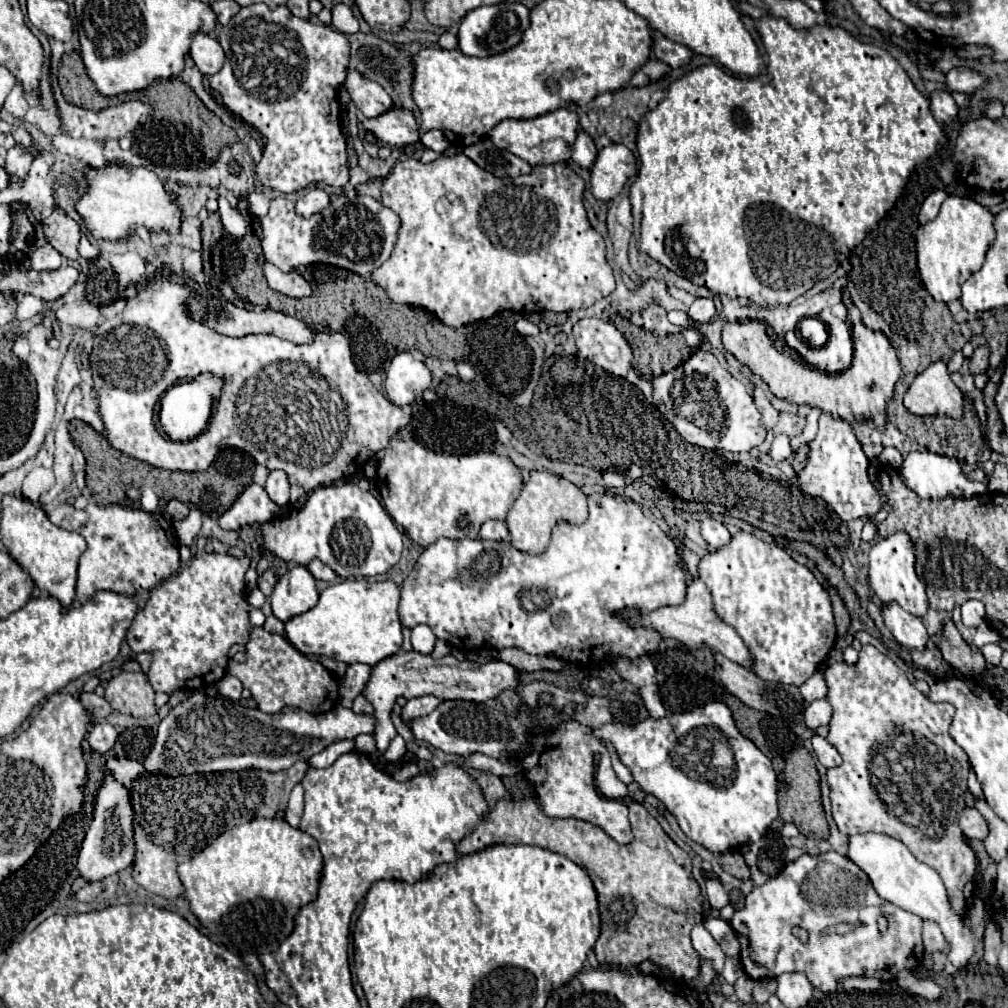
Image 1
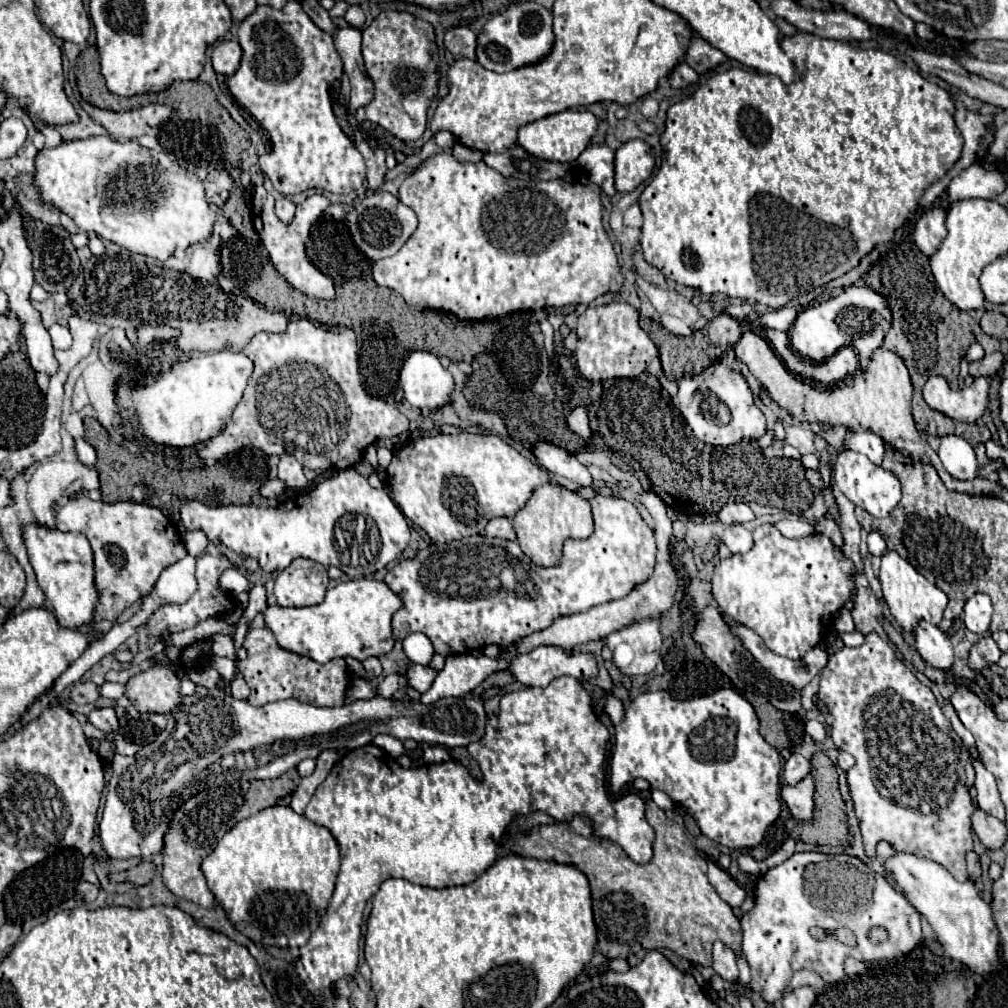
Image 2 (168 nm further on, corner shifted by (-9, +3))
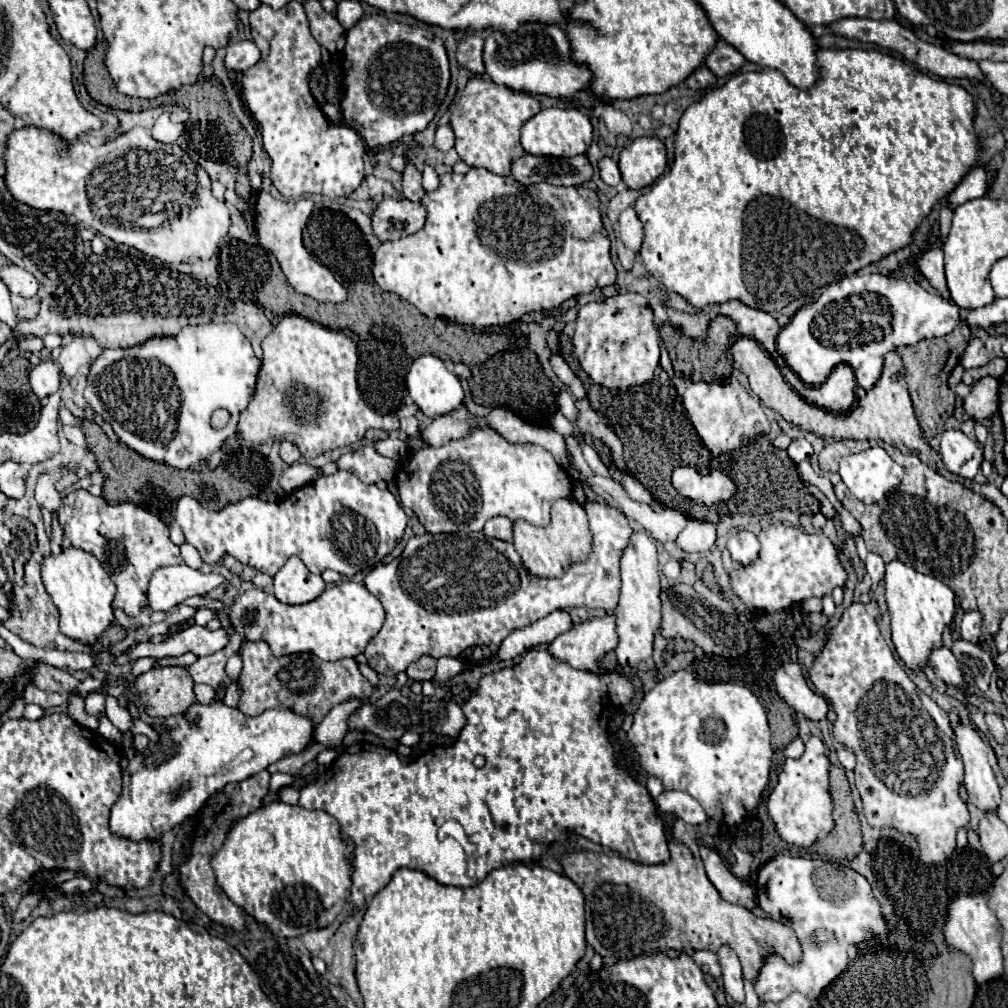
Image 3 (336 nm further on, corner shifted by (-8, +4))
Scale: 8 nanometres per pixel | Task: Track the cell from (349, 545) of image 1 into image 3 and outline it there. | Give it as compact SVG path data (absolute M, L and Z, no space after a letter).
M344 470L322 476L280 502L246 498L218 512L206 510L192 496L182 496L176 518L186 542L194 544L206 564L216 564L224 554L230 554L242 564L274 576L290 556L298 556L314 574L336 570L348 578L374 568L390 554L408 522L402 506L388 490L368 486Z

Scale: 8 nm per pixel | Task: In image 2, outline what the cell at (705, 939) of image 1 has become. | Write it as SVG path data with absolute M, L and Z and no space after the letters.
M715 941L713 943L713 969L715 969L715 973L719 977L723 977L725 981L731 981L731 983L735 983L737 977L739 977L735 955L721 941Z

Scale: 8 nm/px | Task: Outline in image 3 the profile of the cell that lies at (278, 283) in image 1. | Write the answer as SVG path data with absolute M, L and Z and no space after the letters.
M259 191L256 208L254 208L256 236L258 236L260 246L270 250L278 258L284 276L288 278L290 286L296 292L306 294L318 302L344 302L348 298L346 288L332 276L332 272L324 264L320 264L314 256L310 256L302 244L302 230L312 214L312 206L314 204L310 198L296 198L296 200L282 202L282 200L272 198L268 192Z

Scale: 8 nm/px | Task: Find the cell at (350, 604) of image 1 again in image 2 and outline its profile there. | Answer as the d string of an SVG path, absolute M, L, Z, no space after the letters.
M359 579L345 581L331 587L325 601L313 607L279 607L269 605L265 609L265 625L275 633L279 645L293 653L311 657L317 663L327 663L335 657L353 657L365 661L369 657L381 657L393 651L393 615L403 607L399 593L387 589L383 581Z

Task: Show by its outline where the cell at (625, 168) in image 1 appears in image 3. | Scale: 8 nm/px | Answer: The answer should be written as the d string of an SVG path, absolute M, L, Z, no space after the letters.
M636 138L620 152L620 174L628 188L642 190L644 186L654 184L666 166L666 146L658 138Z

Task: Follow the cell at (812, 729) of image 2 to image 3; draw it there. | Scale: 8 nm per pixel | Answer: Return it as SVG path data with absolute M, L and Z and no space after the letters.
M812 736L806 742L806 750L798 760L786 760L784 768L778 776L776 788L770 792L766 808L768 816L774 822L774 828L780 836L780 840L808 848L816 840L826 838L834 828L832 818L832 798L830 798L830 786L828 786L828 768L830 760L824 754L824 742L816 736Z

